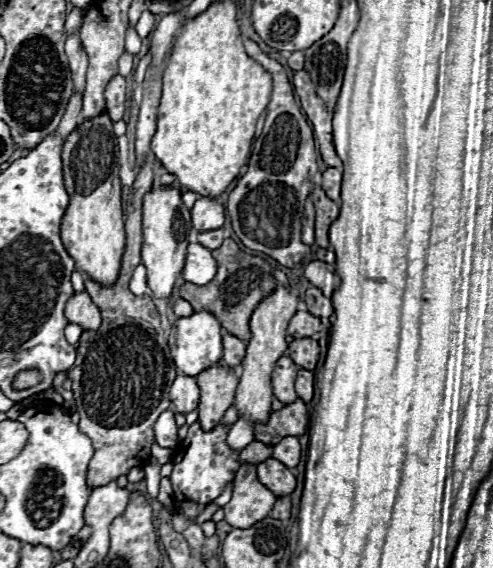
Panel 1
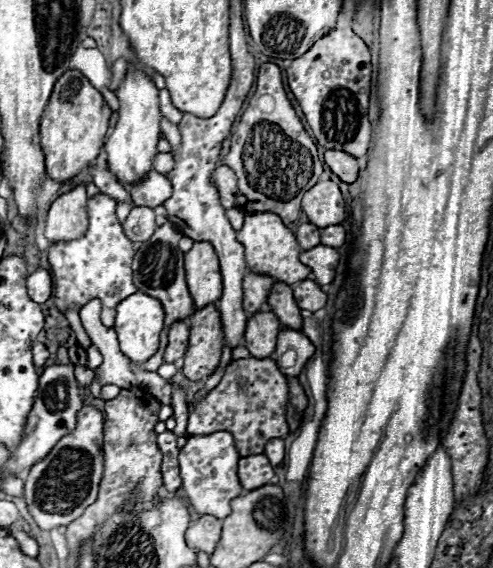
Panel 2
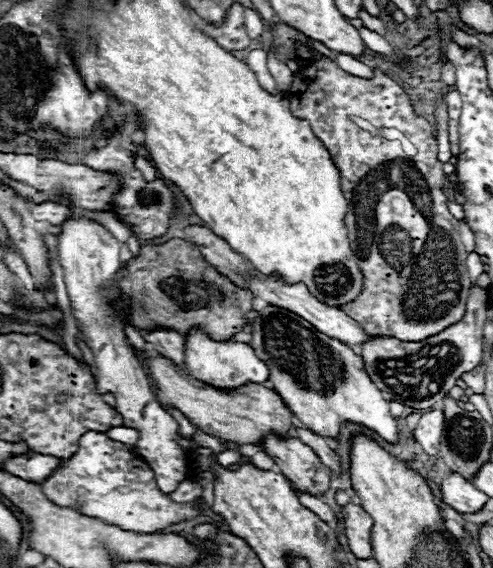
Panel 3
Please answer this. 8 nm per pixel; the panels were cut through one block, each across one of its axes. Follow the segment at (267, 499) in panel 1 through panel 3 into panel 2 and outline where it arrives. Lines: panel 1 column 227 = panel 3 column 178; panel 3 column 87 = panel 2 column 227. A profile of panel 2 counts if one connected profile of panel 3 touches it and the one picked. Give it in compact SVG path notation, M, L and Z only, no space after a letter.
M228 432L200 434L188 438L186 446L180 450L178 462L186 496L198 514L212 514L216 518L226 518L230 514L230 500L242 492L236 474L238 458L240 456L236 452L234 438Z

